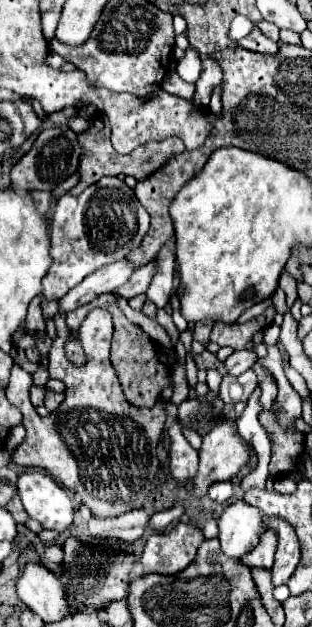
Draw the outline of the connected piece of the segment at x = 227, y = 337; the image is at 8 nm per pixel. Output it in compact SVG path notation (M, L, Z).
M267 308L261 316L245 322L245 324L231 324L231 326L223 326L221 322L213 324L211 330L211 342L219 344L219 346L231 346L235 350L243 350L245 344L255 336L255 332L259 328L267 328L273 322L275 310Z

